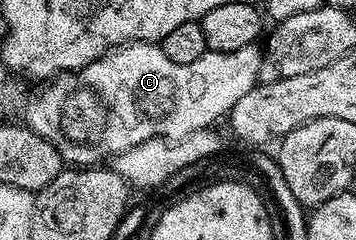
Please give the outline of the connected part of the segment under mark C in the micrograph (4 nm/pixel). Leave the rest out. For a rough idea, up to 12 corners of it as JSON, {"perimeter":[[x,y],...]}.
{"perimeter":[[131,41],[27,99],[67,166],[211,128],[262,49]]}

